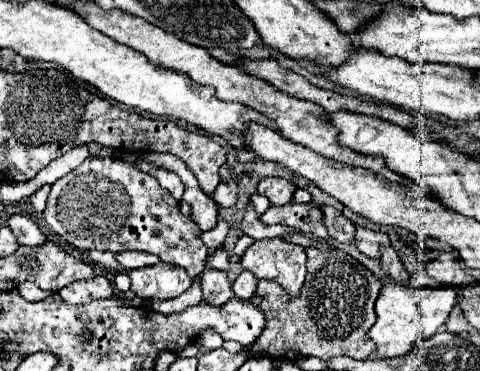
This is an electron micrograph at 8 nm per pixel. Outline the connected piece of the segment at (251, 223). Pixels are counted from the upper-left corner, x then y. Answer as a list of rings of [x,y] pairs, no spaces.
[[[249,202],[247,204],[247,212],[245,212],[245,218],[241,222],[241,232],[259,240],[259,238],[271,238],[271,236],[285,236],[285,234],[293,234],[295,230],[289,228],[289,226],[283,226],[283,224],[277,224],[277,226],[267,226],[263,222],[257,220],[257,212],[253,210],[253,204]]]

